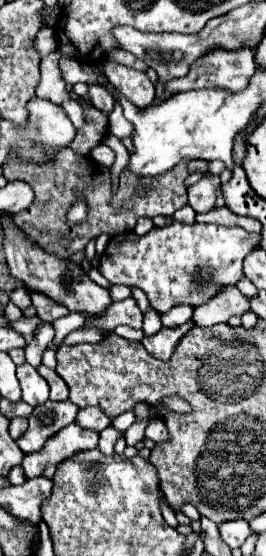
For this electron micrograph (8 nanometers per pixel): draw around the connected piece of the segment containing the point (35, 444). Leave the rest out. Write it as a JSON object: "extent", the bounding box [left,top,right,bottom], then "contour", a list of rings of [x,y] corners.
{"extent":[16,401,78,453],"contour":[[[46,401],[44,405],[34,407],[32,415],[28,417],[28,421],[30,421],[28,431],[16,441],[18,447],[24,453],[38,451],[46,443],[48,437],[52,437],[62,427],[70,425],[72,419],[76,417],[76,413],[78,413],[78,407],[72,405],[70,401],[62,401],[62,403]]]}

